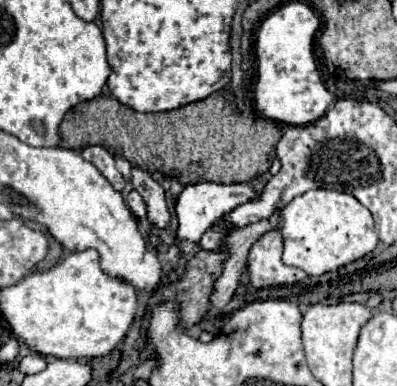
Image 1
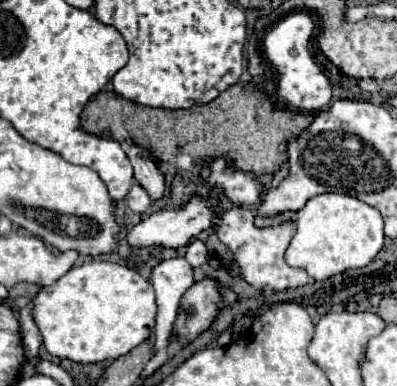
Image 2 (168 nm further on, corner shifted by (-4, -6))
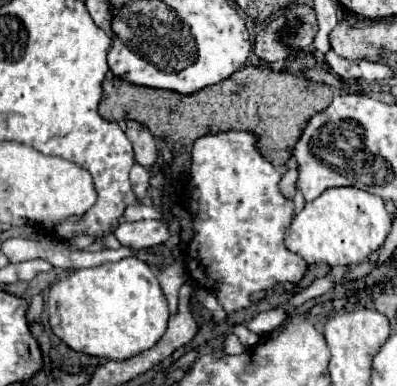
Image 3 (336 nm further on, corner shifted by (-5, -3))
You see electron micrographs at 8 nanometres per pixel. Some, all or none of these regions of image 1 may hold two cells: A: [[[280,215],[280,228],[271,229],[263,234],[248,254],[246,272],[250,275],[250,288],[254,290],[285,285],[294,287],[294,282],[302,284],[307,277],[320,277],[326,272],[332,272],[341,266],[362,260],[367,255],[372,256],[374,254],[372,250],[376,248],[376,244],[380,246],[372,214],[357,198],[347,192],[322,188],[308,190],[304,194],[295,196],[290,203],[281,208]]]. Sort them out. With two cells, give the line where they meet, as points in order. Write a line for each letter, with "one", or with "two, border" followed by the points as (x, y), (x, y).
A: two, border (279, 229), (282, 241), (281, 259), (287, 265), (299, 267), (308, 276)

